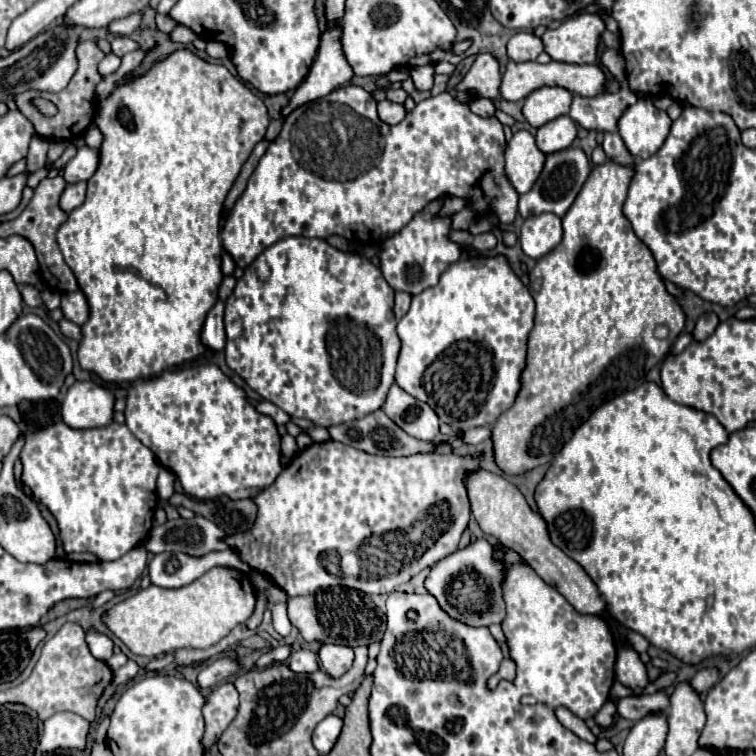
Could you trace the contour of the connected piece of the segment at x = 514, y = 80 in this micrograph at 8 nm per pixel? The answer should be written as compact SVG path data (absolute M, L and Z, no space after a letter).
M510 61L506 67L506 73L502 75L500 95L506 101L520 101L528 97L534 89L540 89L542 85L550 85L550 87L558 85L568 89L570 93L576 93L582 97L594 97L604 91L604 73L596 65L570 65L570 63L558 63L558 61L540 65L538 61L524 61L524 63Z

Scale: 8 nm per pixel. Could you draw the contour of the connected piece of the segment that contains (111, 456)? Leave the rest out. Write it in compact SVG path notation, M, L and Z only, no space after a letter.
M54 423L26 435L20 459L24 465L22 481L54 515L66 553L88 551L100 561L116 561L148 537L160 465L154 453L128 433L126 425L72 429Z

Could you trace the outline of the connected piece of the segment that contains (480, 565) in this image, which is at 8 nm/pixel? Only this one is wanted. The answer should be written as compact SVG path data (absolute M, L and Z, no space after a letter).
M476 539L466 549L458 549L456 553L444 557L444 561L438 561L426 579L426 589L440 601L440 607L450 617L456 617L466 625L488 627L492 623L502 623L504 601L500 597L500 583L504 567L522 561L518 553L512 553L512 549L504 549L504 553L504 561L496 561L492 557L492 545L486 539Z

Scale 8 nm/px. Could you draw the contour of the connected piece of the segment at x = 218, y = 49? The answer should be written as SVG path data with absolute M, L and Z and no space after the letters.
M210 41L206 45L206 53L212 57L212 59L226 59L228 57L228 47L220 41Z

